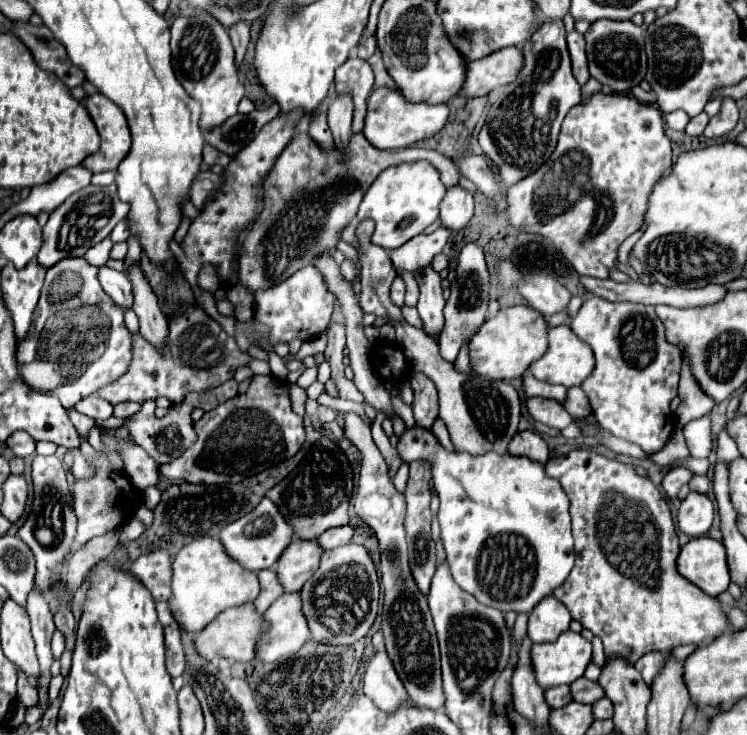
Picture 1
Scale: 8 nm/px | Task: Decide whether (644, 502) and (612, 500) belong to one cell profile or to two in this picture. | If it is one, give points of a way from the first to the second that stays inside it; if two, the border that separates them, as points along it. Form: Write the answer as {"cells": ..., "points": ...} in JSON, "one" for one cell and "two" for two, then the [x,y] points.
{"cells":"one","points":[[628,510]]}

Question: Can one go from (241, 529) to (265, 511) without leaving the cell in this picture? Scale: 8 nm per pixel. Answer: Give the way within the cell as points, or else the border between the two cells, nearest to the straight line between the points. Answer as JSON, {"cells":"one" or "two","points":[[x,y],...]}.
{"cells":"one","points":[[240,525]]}

